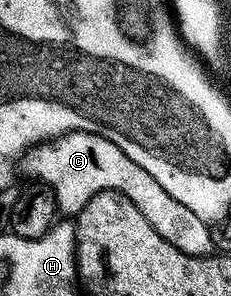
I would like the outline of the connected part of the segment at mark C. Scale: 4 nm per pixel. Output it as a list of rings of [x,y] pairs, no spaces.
[[[64,133],[61,137],[55,137],[42,141],[40,145],[34,145],[20,158],[21,169],[27,176],[33,177],[38,182],[44,183],[52,189],[57,208],[62,214],[80,213],[83,206],[90,201],[99,191],[115,191],[122,193],[139,211],[143,211],[143,219],[159,231],[171,247],[183,251],[192,257],[207,257],[214,252],[215,237],[209,234],[210,226],[195,211],[187,211],[183,203],[179,203],[139,163],[127,159],[111,139],[107,139],[98,133]]]

